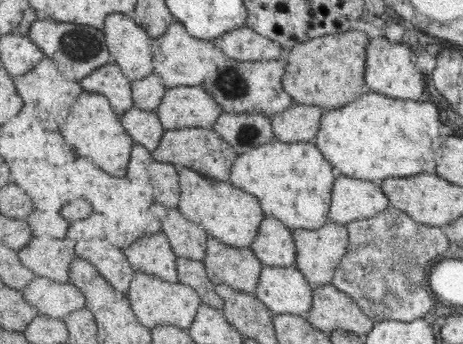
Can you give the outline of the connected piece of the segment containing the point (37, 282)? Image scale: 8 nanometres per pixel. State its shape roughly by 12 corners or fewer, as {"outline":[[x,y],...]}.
{"outline":[[35,276],[21,290],[39,316],[85,308],[71,283]]}

